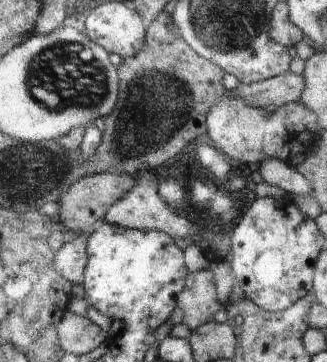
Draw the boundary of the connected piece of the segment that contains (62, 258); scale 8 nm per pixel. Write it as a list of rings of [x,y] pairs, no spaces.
[[[79,234],[57,253],[58,271],[75,284],[84,284],[86,281],[86,268],[90,261],[88,240]]]

